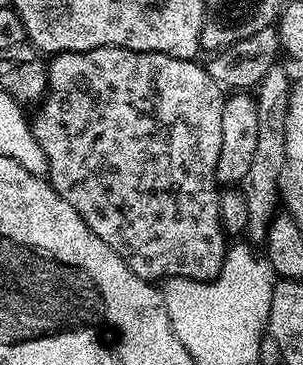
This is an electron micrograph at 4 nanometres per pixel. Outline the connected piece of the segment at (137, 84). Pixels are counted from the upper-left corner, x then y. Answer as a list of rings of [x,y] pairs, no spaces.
[[[100,47],[86,51],[64,51],[48,60],[49,86],[44,99],[36,108],[37,116],[32,116],[31,126],[35,141],[43,145],[47,157],[47,178],[49,185],[87,221],[91,233],[95,233],[129,266],[131,273],[140,279],[166,281],[173,278],[189,278],[199,282],[214,279],[224,263],[227,250],[227,236],[221,228],[219,217],[219,184],[217,182],[217,162],[219,149],[223,149],[223,105],[226,96],[223,89],[200,62],[191,59],[171,57],[167,53],[132,51],[122,47]]]

